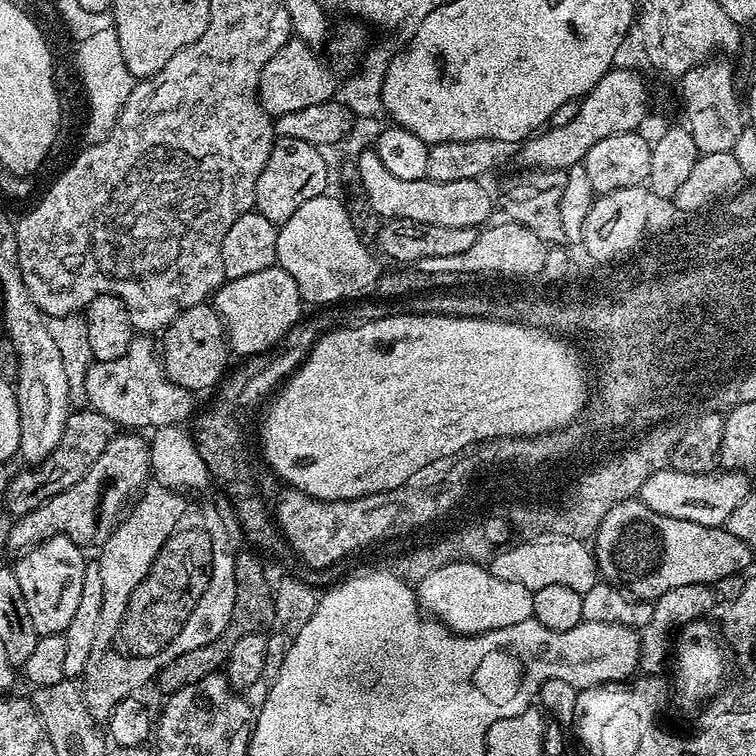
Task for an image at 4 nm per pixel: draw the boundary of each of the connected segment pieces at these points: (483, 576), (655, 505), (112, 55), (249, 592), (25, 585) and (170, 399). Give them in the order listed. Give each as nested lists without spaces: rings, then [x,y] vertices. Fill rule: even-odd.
[[[469,560],[450,562],[446,566],[438,566],[438,570],[430,570],[419,577],[417,586],[417,600],[433,608],[435,615],[443,623],[451,626],[455,631],[469,636],[477,636],[479,632],[498,630],[502,626],[514,626],[518,622],[532,619],[534,610],[533,592],[526,590],[519,582],[502,582],[502,578],[494,578],[494,574],[485,565],[472,564]]]
[[[674,469],[658,470],[646,478],[640,487],[638,499],[666,518],[682,518],[686,522],[719,528],[727,525],[734,506],[748,496],[750,485],[744,475],[740,470],[713,470],[698,474],[676,472]]]
[[[116,29],[96,31],[95,35],[77,43],[76,68],[80,71],[80,84],[88,95],[88,140],[95,142],[105,140],[118,122],[122,106],[126,106],[126,98],[130,98],[130,90],[134,77],[126,70],[126,62],[122,62],[122,46],[118,46]]]
[[[241,551],[237,555],[234,566],[236,593],[234,594],[234,610],[230,614],[230,626],[226,626],[226,630],[222,630],[222,634],[214,642],[202,646],[198,653],[198,659],[204,663],[205,673],[220,672],[223,669],[224,663],[228,661],[230,650],[234,650],[234,642],[238,642],[238,638],[246,638],[246,634],[264,632],[277,623],[274,584],[273,581],[268,581],[268,576],[264,573],[263,562],[265,561],[255,551],[247,551],[244,553]]]
[[[65,536],[46,538],[38,546],[29,548],[19,557],[14,564],[14,571],[18,578],[18,587],[22,590],[22,598],[26,601],[26,611],[30,614],[30,622],[34,622],[34,630],[37,636],[49,636],[50,634],[62,634],[70,626],[74,619],[74,613],[81,599],[82,580],[86,567],[84,560],[85,549],[79,544],[70,542]]]
[[[133,335],[126,354],[109,360],[93,360],[86,370],[83,399],[88,399],[87,407],[111,420],[113,425],[126,430],[155,430],[160,427],[183,425],[193,415],[193,393],[182,386],[170,382],[164,370],[161,353],[151,335]]]

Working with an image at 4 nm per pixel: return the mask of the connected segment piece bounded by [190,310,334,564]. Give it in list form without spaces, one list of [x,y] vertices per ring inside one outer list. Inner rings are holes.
[[[324,310],[321,316],[312,316],[300,319],[295,326],[292,327],[284,336],[279,344],[276,344],[269,352],[260,352],[257,356],[247,357],[240,365],[233,367],[231,371],[225,375],[224,379],[216,385],[211,393],[212,401],[205,406],[204,409],[195,413],[194,419],[191,421],[190,435],[196,444],[197,452],[201,455],[202,460],[206,464],[206,470],[213,485],[224,491],[224,496],[228,499],[230,507],[236,511],[236,520],[240,523],[240,528],[244,531],[244,536],[249,540],[251,547],[257,553],[263,554],[265,557],[273,556],[276,560],[288,564],[294,560],[292,548],[286,542],[286,538],[280,532],[280,528],[276,525],[273,513],[264,505],[264,500],[260,497],[260,488],[256,485],[256,476],[252,473],[252,448],[248,445],[248,439],[254,436],[254,421],[257,419],[258,413],[261,411],[262,405],[271,397],[272,393],[296,371],[299,364],[308,357],[308,352],[316,345],[316,339],[324,335],[333,327],[331,311]]]

